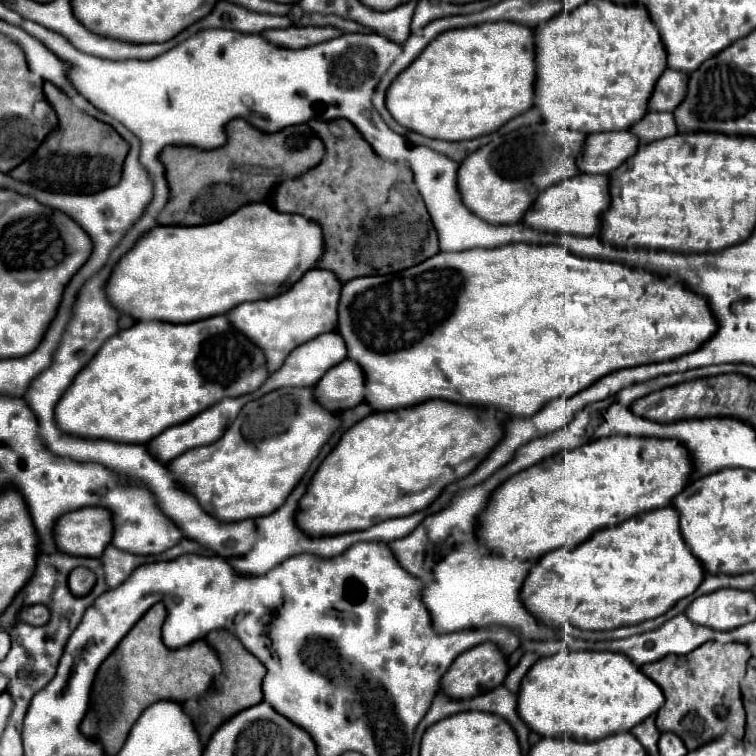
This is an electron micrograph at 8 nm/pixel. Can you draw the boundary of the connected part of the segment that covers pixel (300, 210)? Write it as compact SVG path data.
M309 120L307 124L325 144L325 156L305 174L277 184L271 200L277 212L303 214L321 226L325 248L317 268L333 272L345 284L359 276L401 272L435 256L437 232L413 188L407 164L379 160L349 120Z

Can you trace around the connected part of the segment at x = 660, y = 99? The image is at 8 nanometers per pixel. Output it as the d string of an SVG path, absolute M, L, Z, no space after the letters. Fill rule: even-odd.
M665 70L655 84L653 96L647 104L647 112L673 110L685 96L685 74Z

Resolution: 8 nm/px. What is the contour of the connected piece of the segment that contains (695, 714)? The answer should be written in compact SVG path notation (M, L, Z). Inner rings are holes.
M705 642L689 654L669 654L663 660L643 664L641 672L659 684L665 694L665 704L659 708L655 720L657 730L677 734L687 750L701 748L703 744L725 734L737 736L737 740L741 740L745 728L745 712L741 704L739 682L745 676L749 658L751 654L743 644Z

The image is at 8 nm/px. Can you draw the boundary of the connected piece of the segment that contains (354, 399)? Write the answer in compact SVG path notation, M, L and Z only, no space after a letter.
M343 360L315 384L315 400L331 410L343 412L363 400L363 372L351 360Z

